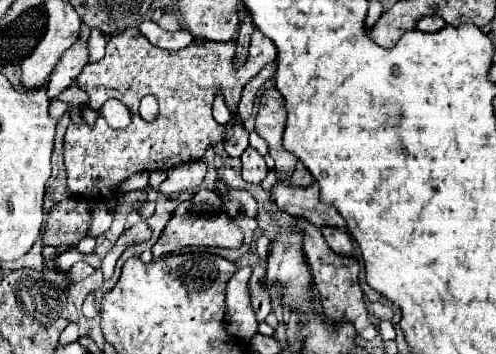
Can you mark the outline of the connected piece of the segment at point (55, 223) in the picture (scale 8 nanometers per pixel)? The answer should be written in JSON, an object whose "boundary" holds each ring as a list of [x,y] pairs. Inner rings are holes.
{"boundary":[[[65,199],[47,213],[43,245],[77,245],[89,229],[89,205],[85,199]]]}

